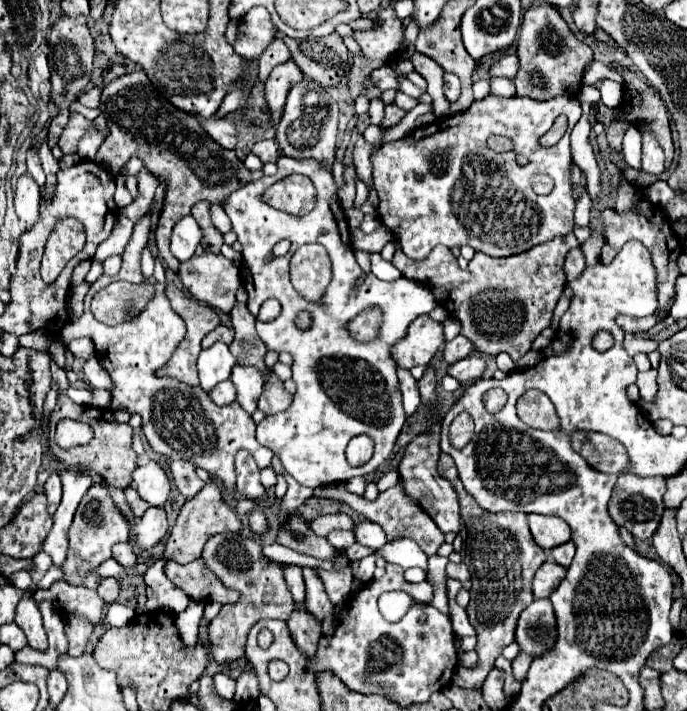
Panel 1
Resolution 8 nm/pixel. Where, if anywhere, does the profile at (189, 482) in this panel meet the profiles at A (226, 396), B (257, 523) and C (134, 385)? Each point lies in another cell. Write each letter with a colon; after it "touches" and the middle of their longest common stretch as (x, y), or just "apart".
A: apart
B: apart
C: touches (184, 459)

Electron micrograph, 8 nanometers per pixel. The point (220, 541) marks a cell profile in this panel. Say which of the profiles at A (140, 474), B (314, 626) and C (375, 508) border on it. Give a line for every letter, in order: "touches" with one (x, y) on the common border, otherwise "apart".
A: apart
B: touches (291, 613)
C: apart

